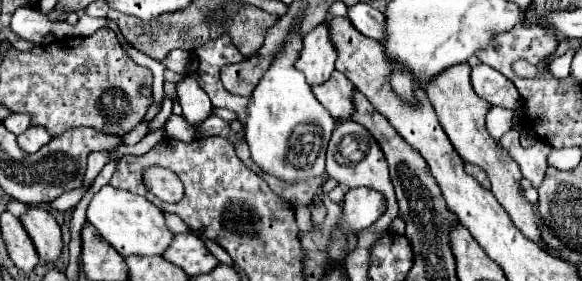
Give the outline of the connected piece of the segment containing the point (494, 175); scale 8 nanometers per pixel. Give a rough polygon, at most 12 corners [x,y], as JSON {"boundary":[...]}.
{"boundary":[[470,65],[430,79],[426,95],[454,149],[480,165],[520,233],[544,245],[518,163],[486,129]]}

